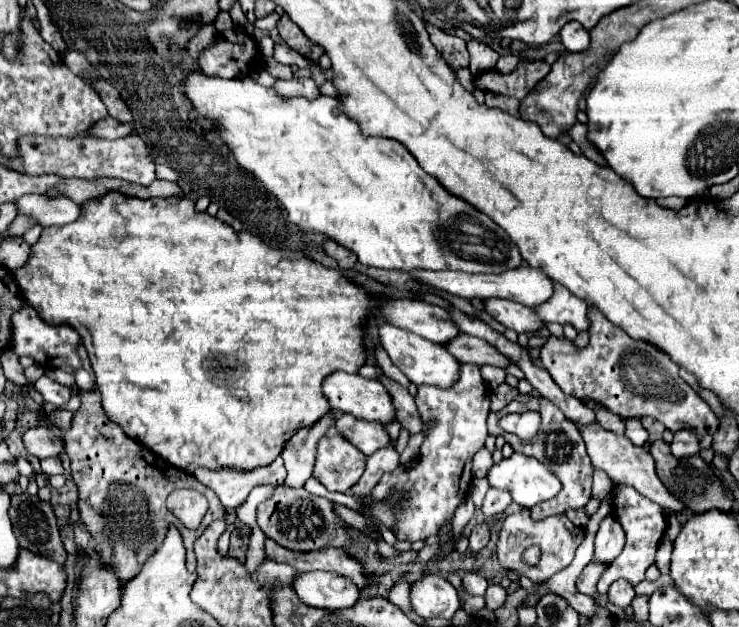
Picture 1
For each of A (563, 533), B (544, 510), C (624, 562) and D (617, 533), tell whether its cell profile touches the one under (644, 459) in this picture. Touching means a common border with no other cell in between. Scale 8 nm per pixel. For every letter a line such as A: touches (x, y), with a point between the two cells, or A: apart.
A: apart
B: touches (585, 448)
C: touches (641, 494)
D: apart

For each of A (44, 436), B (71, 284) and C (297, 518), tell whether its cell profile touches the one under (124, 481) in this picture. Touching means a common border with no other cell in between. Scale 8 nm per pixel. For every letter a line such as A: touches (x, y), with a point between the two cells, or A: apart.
A: touches (63, 442)
B: touches (135, 439)
C: apart

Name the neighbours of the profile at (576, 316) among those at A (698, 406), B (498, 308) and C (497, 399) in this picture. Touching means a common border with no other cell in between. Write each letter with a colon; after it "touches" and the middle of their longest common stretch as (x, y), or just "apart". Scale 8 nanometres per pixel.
A: touches (588, 318)
B: touches (538, 315)
C: apart

